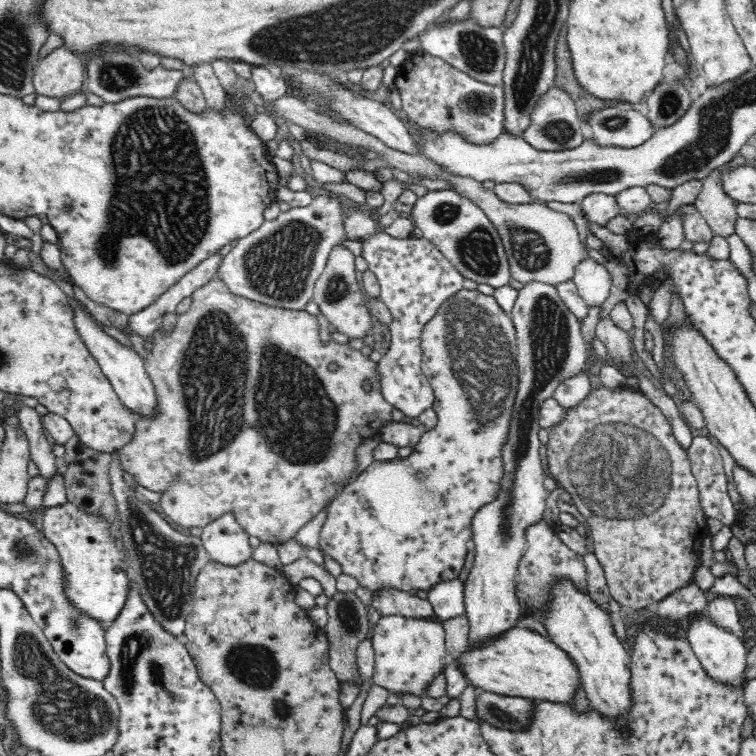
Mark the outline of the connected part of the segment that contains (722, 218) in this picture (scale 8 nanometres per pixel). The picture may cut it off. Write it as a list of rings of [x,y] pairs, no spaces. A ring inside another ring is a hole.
[[[736,155],[719,171],[712,171],[701,179],[703,185],[694,203],[712,229],[713,235],[726,238],[735,232],[736,220],[739,218],[736,204],[734,204],[734,199],[730,198],[722,189],[722,179],[720,178],[722,178],[723,170],[732,170],[742,164],[746,164],[746,160]]]

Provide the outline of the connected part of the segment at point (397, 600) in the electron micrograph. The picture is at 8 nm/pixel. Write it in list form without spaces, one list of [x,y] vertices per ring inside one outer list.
[[[376,592],[373,593],[373,607],[381,616],[397,614],[404,618],[439,618],[432,608],[430,601],[420,599],[414,594],[400,592]]]

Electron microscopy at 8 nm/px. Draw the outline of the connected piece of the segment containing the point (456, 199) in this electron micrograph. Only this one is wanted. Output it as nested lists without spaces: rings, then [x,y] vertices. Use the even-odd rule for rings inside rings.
[[[452,189],[428,191],[413,204],[411,218],[429,240],[464,278],[492,288],[506,286],[511,272],[507,254],[498,231],[480,206],[464,198]]]

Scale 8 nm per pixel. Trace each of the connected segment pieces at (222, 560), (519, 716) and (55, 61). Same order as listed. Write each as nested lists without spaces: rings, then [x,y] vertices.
[[[226,512],[209,522],[199,538],[216,564],[237,568],[252,559],[250,535],[238,524],[233,512]]]
[[[477,691],[475,717],[499,729],[524,730],[534,718],[534,702],[526,697],[509,697]]]
[[[66,47],[50,51],[34,67],[35,93],[63,100],[81,92],[84,80],[84,62]]]

